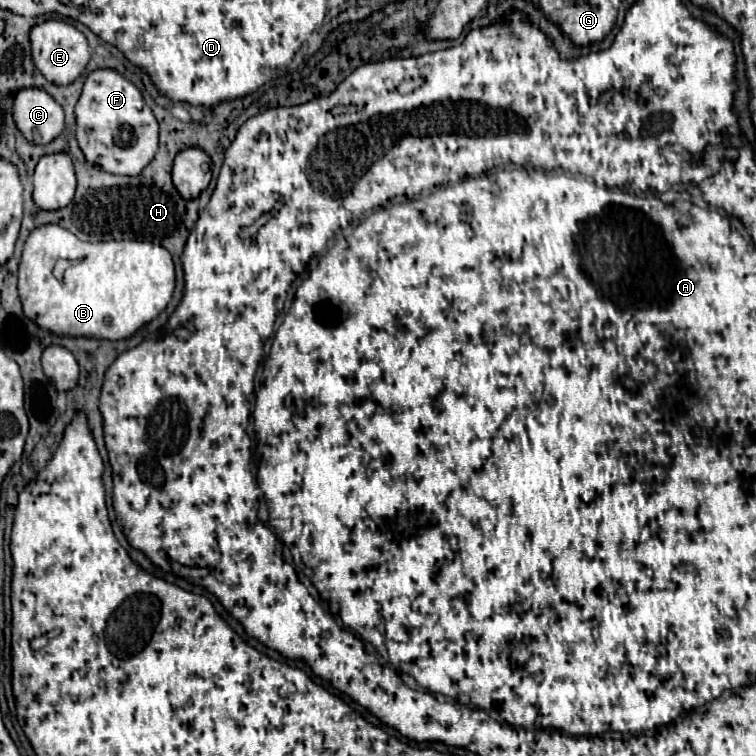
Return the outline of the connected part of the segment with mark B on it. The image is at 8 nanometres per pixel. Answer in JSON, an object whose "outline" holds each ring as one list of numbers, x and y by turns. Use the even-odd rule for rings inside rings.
{"outline":[[44,224,30,232,18,270,24,314,54,334,128,338,166,308,176,278,172,256,166,248,148,240,107,240,93,248,87,248,88,243,58,224],[60,258,75,262,65,271,63,280,52,274]]}

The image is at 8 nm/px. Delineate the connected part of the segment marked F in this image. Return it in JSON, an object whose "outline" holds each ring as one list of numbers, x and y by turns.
{"outline":[[112,68,94,70,88,74,82,88,82,96,76,104,76,140,90,164,96,164,110,174,136,176,154,158,158,150,158,122,148,104,144,102,142,92,130,80,126,80,120,72]]}

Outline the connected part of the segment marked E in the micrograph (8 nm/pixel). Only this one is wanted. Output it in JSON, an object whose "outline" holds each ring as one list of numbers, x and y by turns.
{"outline":[[46,20,42,24,36,24,30,30,30,42,32,42,32,58,36,68,44,74,46,80,54,84,74,82,84,72,90,60,90,48,86,36,78,28,62,20]]}

